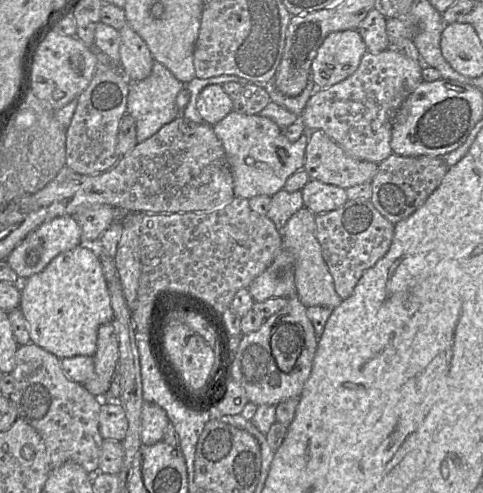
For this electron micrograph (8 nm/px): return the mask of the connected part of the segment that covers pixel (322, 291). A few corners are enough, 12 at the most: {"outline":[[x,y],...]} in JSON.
{"outline":[[306,207],[280,230],[295,258],[296,294],[306,306],[343,301]]}

